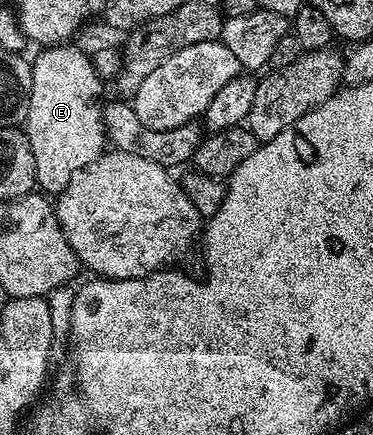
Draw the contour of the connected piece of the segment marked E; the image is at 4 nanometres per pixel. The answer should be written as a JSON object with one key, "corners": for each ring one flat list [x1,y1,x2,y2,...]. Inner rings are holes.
{"corners":[[75,45,42,48,38,52,40,55,31,63,31,96,25,130,29,145,33,149,38,190,51,197,58,196,60,191,67,188,69,181,78,171,97,161,105,151,104,104,99,103,105,83,95,71,92,56,86,55,79,47,71,46]]}

